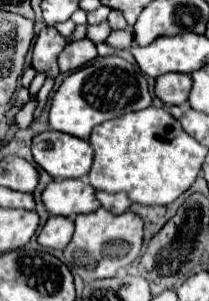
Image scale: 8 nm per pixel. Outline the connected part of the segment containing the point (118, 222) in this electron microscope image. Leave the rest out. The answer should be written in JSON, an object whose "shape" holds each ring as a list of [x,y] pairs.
{"shape":[[[99,208],[91,214],[77,216],[75,234],[69,246],[63,252],[63,262],[79,274],[85,282],[99,278],[113,278],[119,268],[129,266],[141,252],[143,244],[143,220],[135,212],[111,214],[105,208]]]}

